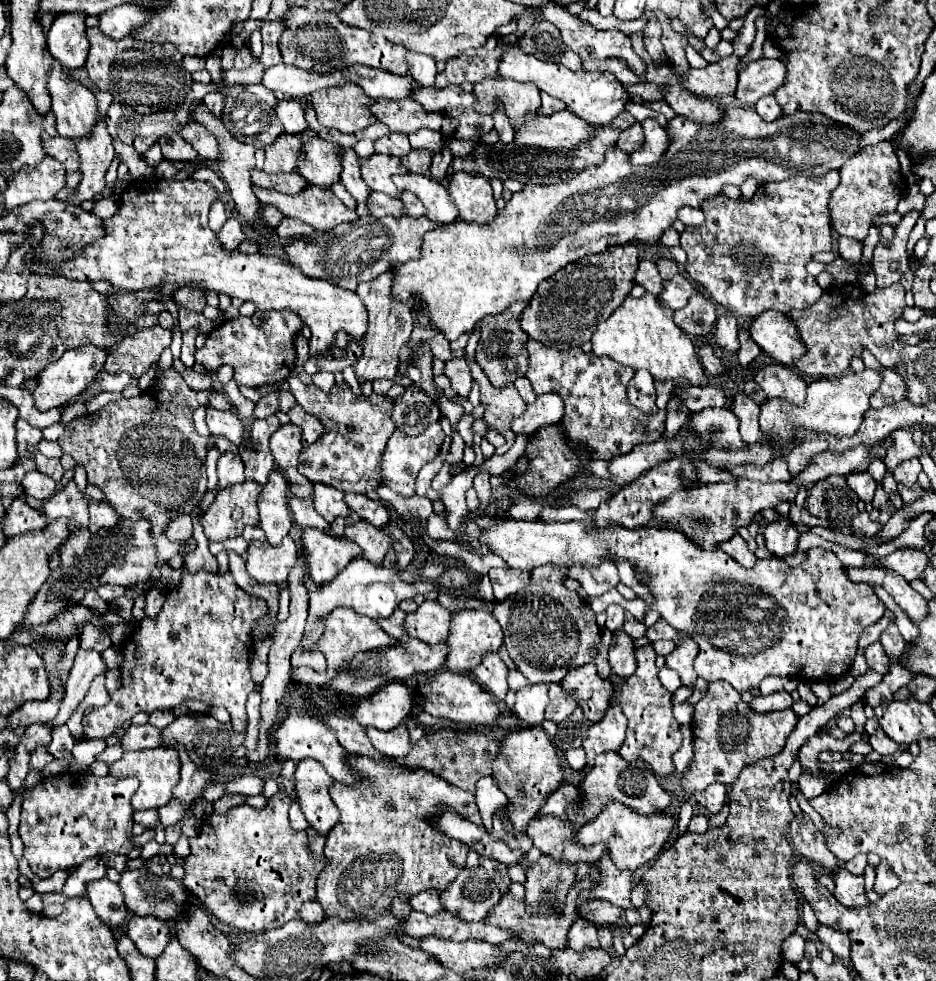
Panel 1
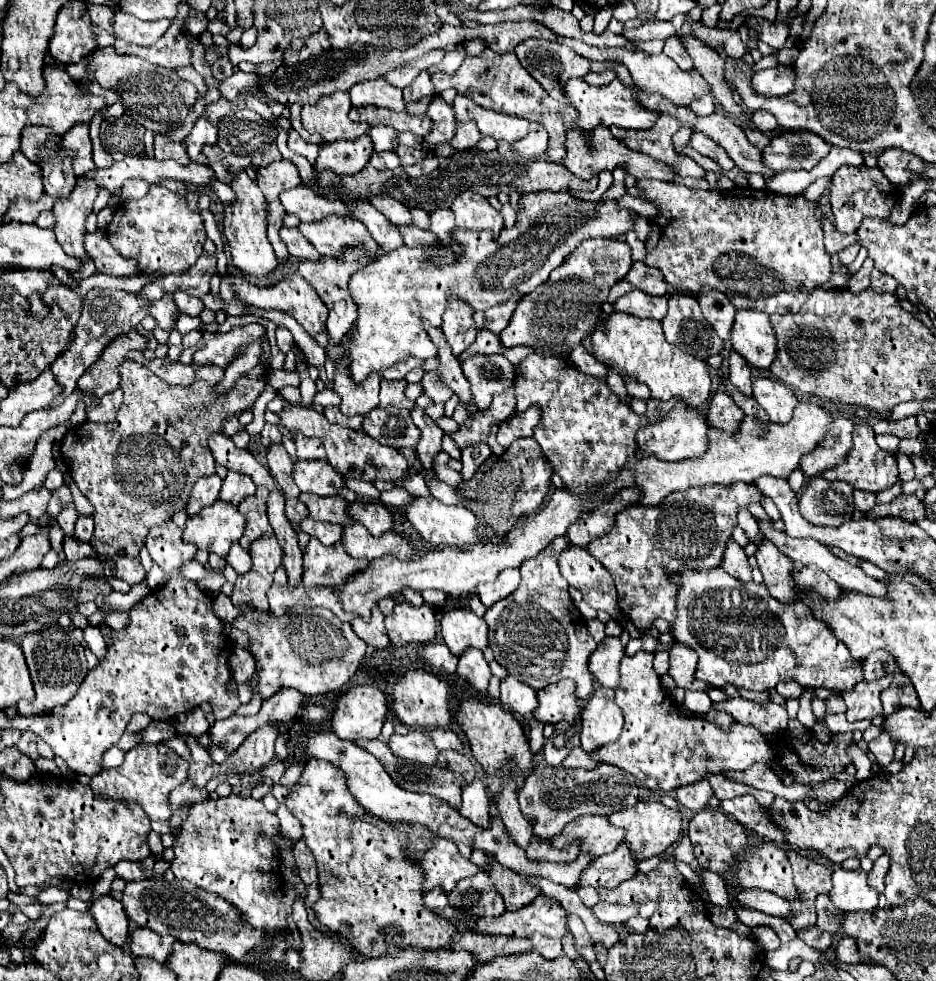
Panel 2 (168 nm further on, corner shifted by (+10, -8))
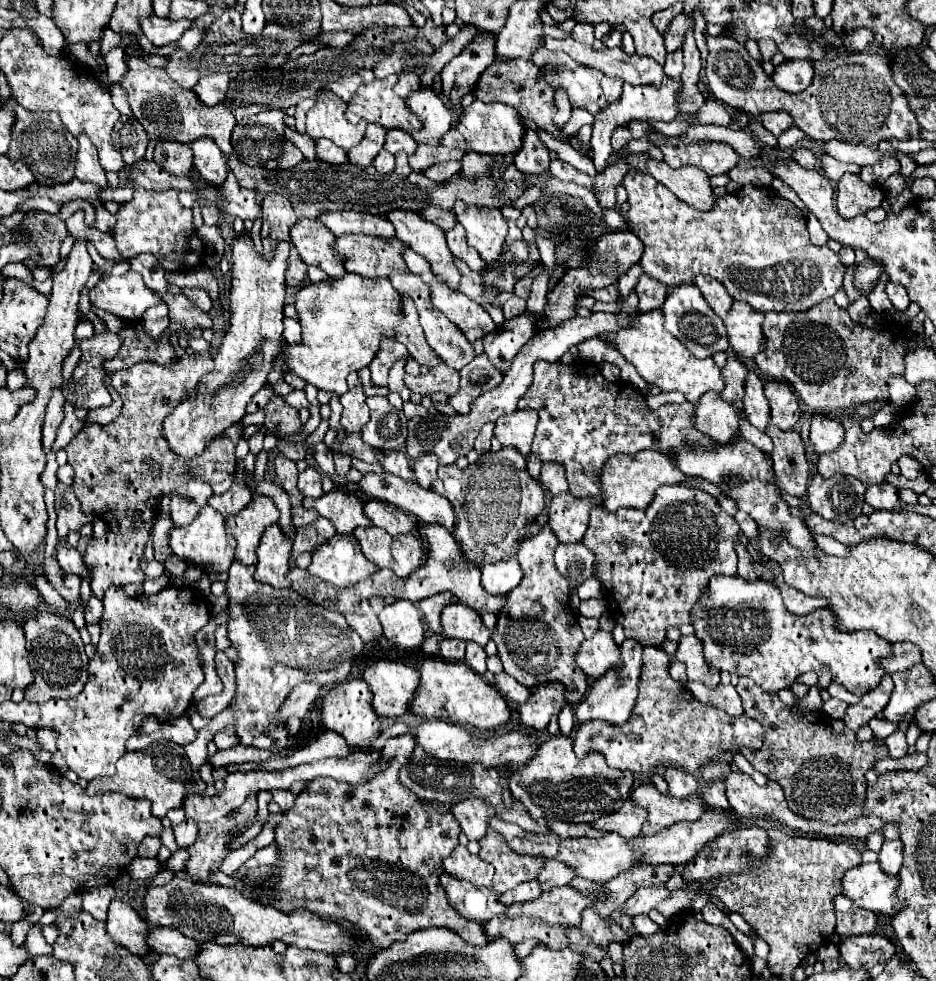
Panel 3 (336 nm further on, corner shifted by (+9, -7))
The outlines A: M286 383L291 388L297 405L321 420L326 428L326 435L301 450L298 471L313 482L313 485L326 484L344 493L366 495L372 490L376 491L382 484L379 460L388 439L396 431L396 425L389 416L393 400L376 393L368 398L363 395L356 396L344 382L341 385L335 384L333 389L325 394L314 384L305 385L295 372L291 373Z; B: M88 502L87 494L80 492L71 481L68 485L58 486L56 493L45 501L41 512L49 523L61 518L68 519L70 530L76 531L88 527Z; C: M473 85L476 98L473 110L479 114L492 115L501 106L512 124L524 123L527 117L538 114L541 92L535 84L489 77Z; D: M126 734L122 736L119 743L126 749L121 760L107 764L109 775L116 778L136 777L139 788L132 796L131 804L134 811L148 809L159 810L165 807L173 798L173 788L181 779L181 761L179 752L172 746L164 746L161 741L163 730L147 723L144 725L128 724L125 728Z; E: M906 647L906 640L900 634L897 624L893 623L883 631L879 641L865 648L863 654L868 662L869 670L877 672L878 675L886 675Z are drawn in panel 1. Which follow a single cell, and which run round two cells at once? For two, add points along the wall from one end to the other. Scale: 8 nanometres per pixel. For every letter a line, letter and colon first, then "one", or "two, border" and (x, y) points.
A: one
B: one
C: one
D: two, border (163, 745), (144, 748), (126, 751)
E: two, border (879, 640), (883, 652), (892, 663)

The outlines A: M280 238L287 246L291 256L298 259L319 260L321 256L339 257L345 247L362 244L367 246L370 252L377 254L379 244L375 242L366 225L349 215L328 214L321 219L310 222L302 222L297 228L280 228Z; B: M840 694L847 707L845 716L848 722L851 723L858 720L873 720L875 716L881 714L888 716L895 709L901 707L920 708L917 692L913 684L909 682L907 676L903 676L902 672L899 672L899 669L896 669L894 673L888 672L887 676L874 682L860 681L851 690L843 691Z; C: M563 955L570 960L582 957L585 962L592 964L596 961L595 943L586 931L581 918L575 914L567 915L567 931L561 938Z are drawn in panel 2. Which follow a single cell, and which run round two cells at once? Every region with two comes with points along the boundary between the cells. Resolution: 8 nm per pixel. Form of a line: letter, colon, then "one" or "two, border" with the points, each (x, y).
A: two, border (297, 228), (309, 242), (321, 255)
B: two, border (893, 673), (889, 685), (880, 694), (883, 713)
C: two, border (567, 931), (570, 932), (574, 942), (574, 949), (579, 956)

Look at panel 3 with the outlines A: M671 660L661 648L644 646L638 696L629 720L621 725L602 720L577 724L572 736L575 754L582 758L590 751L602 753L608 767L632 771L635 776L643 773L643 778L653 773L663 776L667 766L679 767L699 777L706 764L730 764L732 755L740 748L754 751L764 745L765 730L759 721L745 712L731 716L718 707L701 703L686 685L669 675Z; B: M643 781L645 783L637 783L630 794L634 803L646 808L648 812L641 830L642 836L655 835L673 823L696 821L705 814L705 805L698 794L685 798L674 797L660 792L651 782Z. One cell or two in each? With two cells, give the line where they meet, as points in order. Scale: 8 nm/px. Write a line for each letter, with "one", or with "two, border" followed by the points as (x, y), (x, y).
A: one
B: one

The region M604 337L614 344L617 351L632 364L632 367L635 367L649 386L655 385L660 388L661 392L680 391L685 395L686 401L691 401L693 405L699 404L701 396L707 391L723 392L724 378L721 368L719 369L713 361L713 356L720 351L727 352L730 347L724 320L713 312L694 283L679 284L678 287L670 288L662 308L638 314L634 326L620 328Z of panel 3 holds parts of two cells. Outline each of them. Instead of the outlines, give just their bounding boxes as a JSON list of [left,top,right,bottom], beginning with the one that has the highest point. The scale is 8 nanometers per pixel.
[[661,283,729,359],[604,309,725,404]]

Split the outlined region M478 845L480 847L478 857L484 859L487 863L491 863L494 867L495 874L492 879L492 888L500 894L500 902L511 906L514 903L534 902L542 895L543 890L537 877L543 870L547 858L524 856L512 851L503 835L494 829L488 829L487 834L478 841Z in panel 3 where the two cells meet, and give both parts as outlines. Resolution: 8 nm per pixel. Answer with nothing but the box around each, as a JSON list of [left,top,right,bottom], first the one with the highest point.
[[478,829,547,894],[500,880,542,906]]

